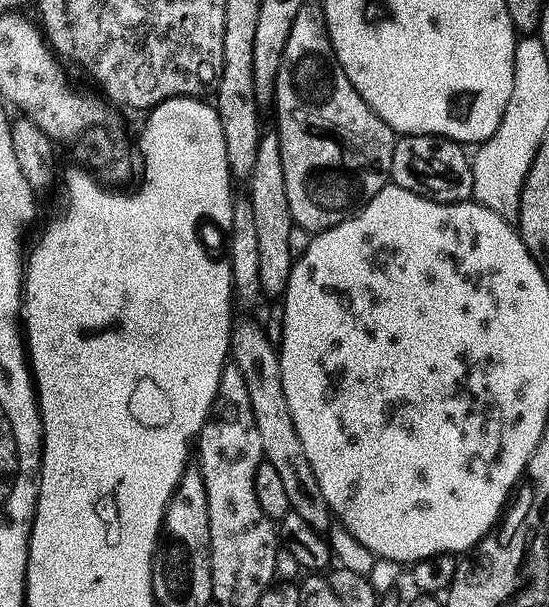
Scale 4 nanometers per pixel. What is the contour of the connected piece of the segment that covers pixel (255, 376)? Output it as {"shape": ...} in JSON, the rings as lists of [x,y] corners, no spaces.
{"shape":[[[244,320],[241,324],[239,321],[232,330],[230,356],[242,371],[246,386],[249,387],[250,406],[254,406],[254,422],[258,422],[258,434],[262,434],[265,461],[278,471],[291,511],[316,532],[327,533],[334,523],[334,517],[294,427],[285,387],[282,386],[280,355],[274,340],[272,344],[271,338],[254,321]]]}

